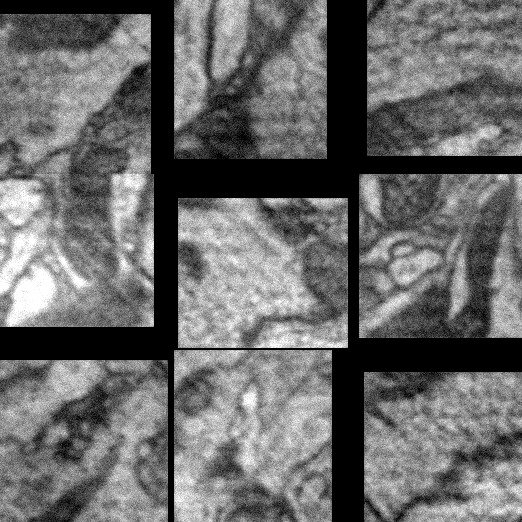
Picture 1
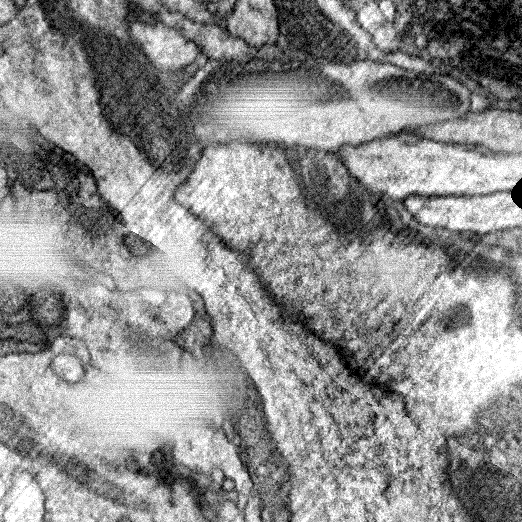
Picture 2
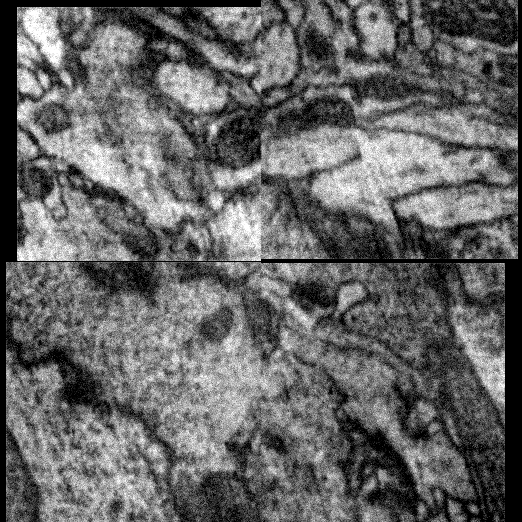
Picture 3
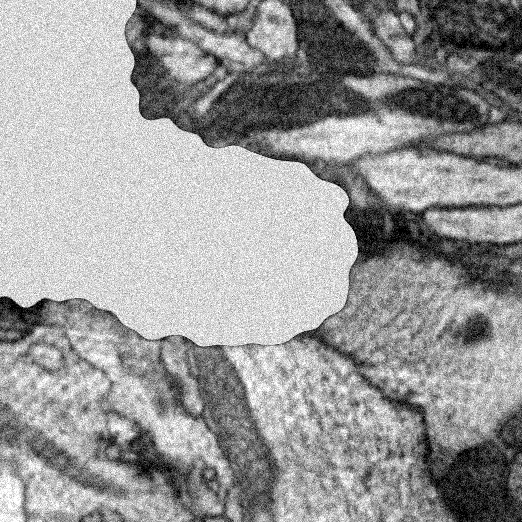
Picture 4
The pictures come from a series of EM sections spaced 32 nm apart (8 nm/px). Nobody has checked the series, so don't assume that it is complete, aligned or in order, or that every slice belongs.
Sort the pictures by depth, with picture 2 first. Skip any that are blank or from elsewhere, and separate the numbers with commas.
2, 4, 1, 3

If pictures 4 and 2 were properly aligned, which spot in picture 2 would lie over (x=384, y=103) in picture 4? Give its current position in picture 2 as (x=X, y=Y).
(x=364, y=91)

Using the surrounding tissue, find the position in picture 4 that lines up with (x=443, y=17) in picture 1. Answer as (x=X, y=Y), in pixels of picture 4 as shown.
(x=332, y=417)

